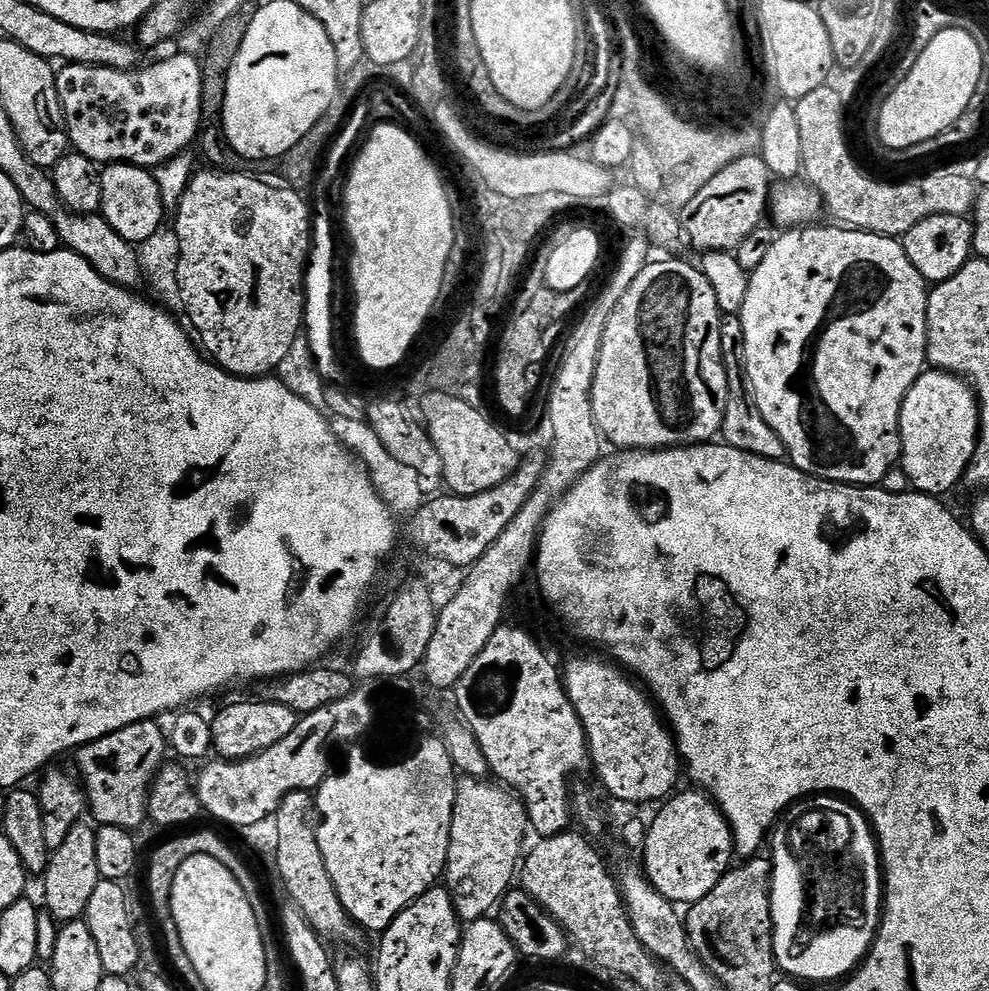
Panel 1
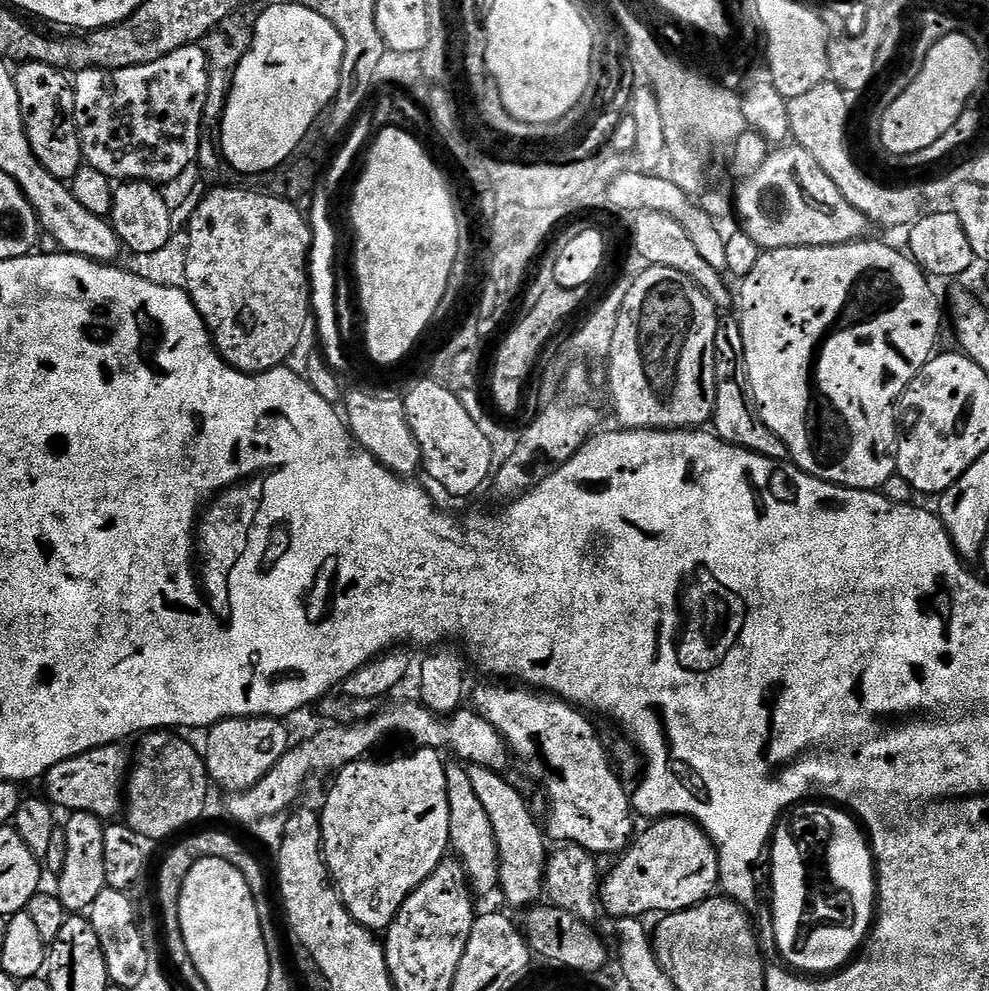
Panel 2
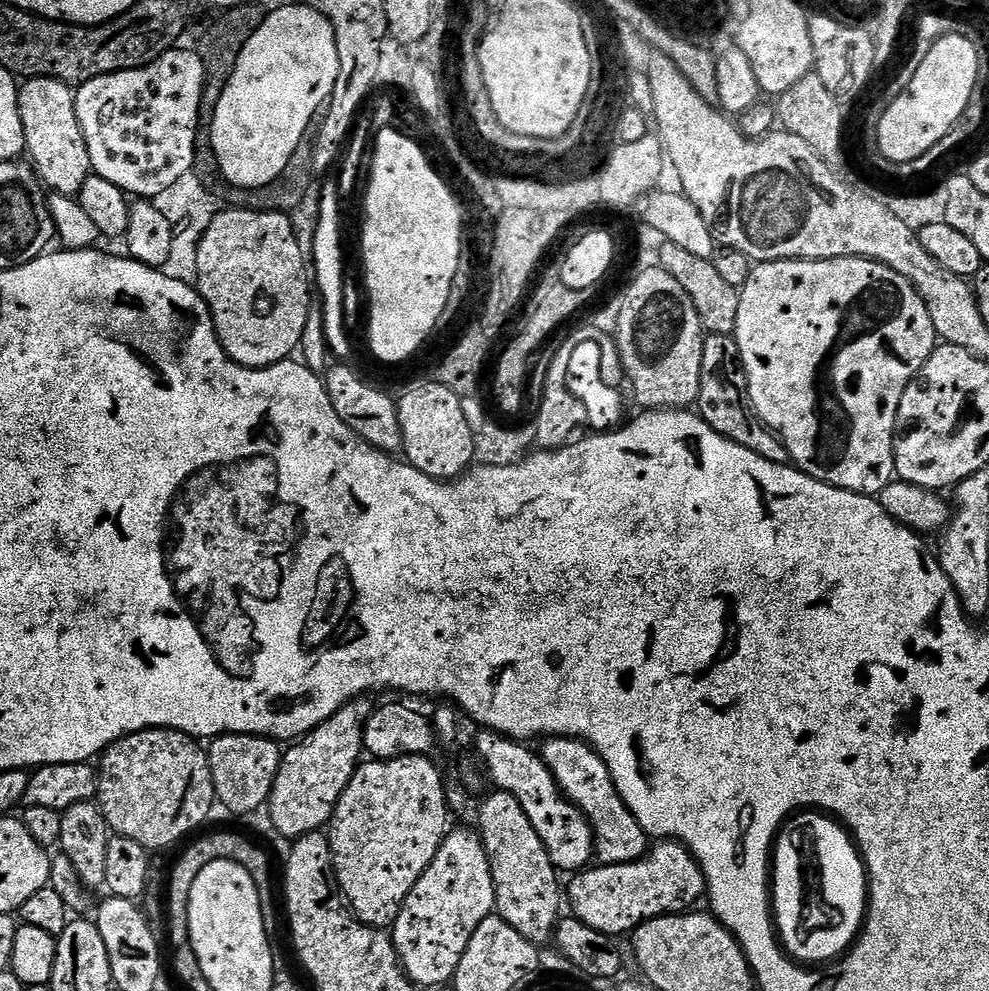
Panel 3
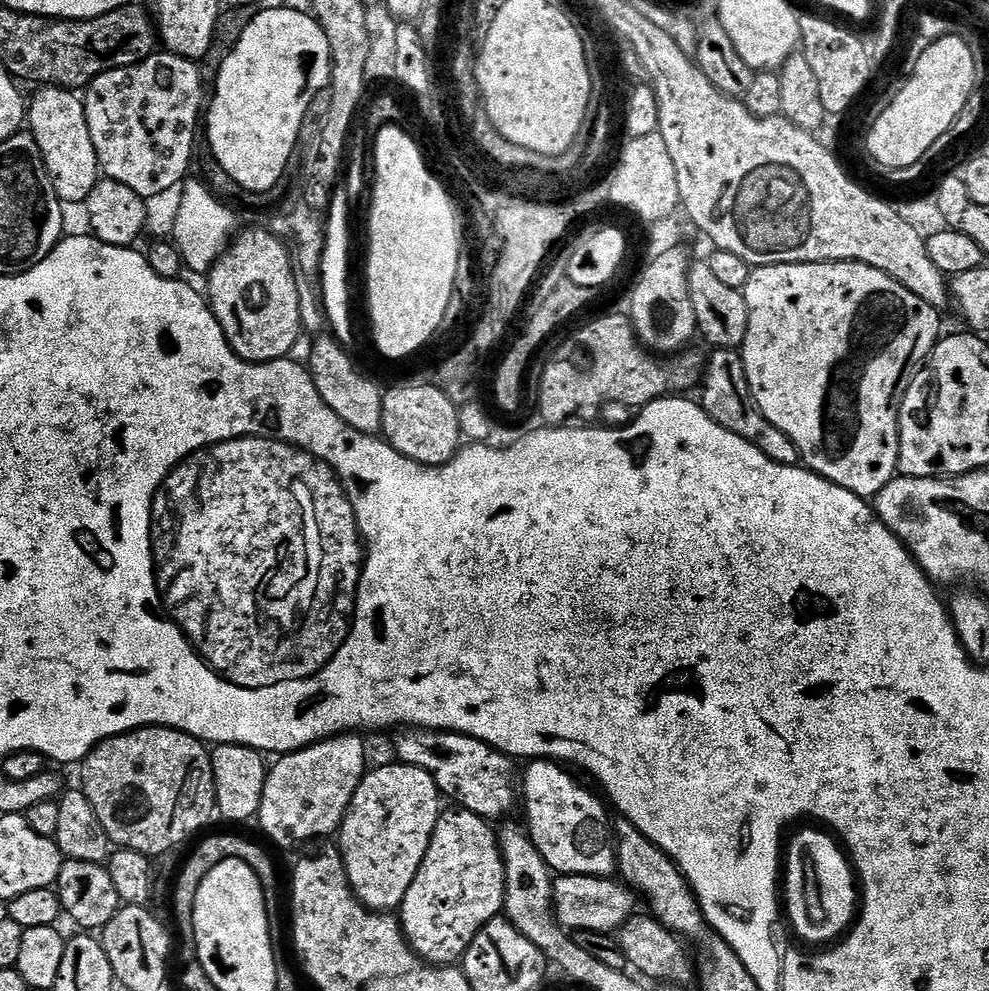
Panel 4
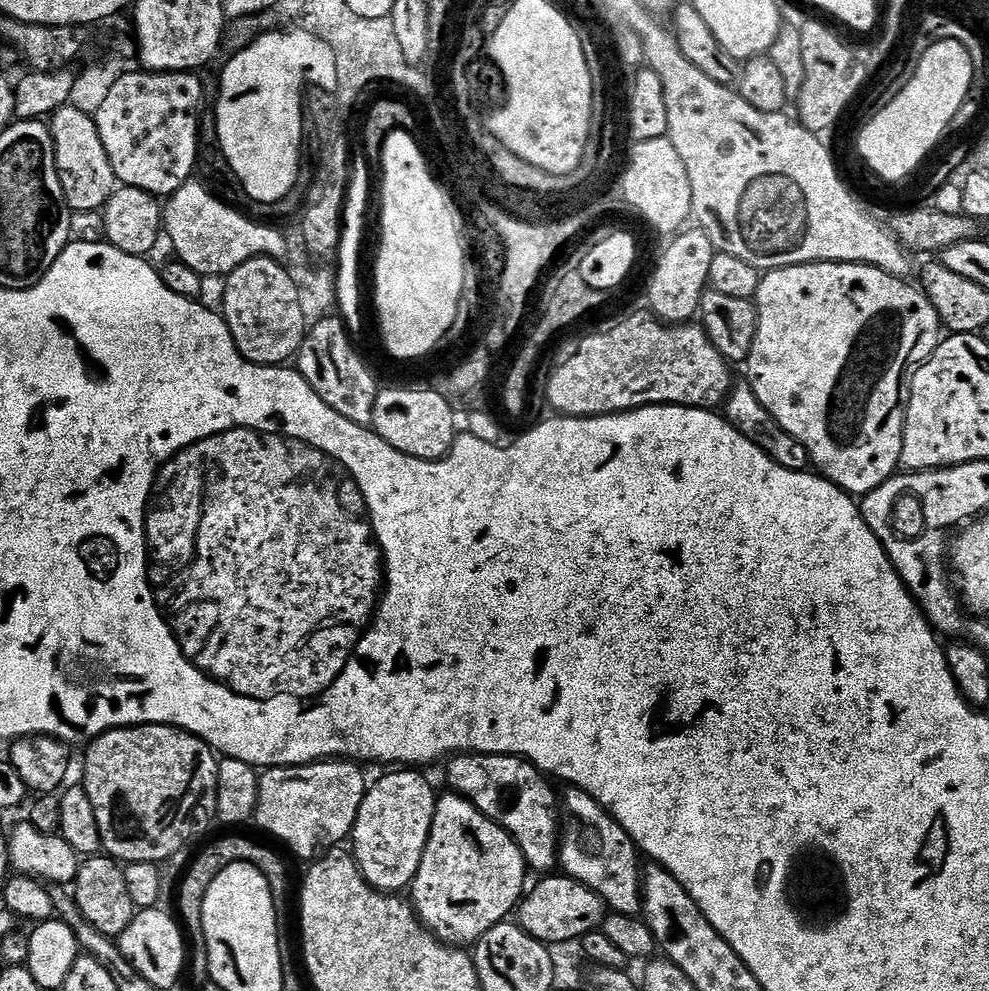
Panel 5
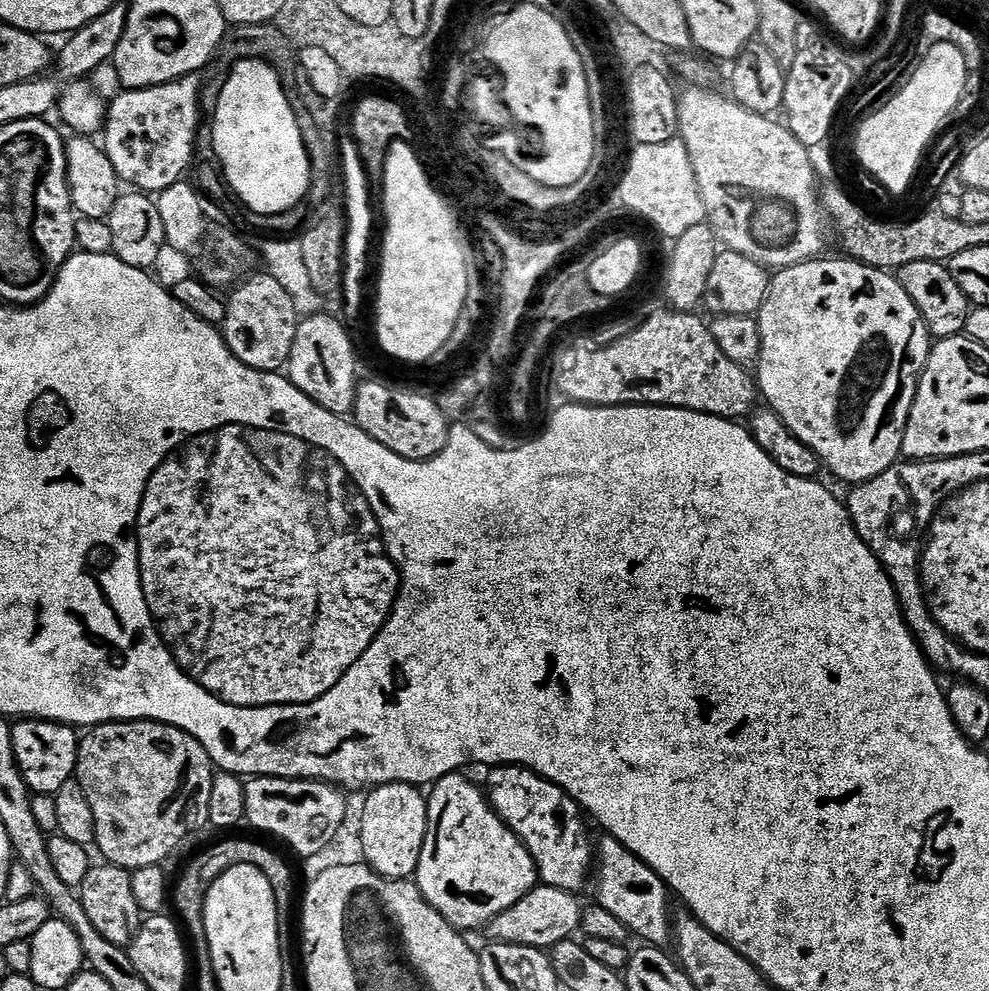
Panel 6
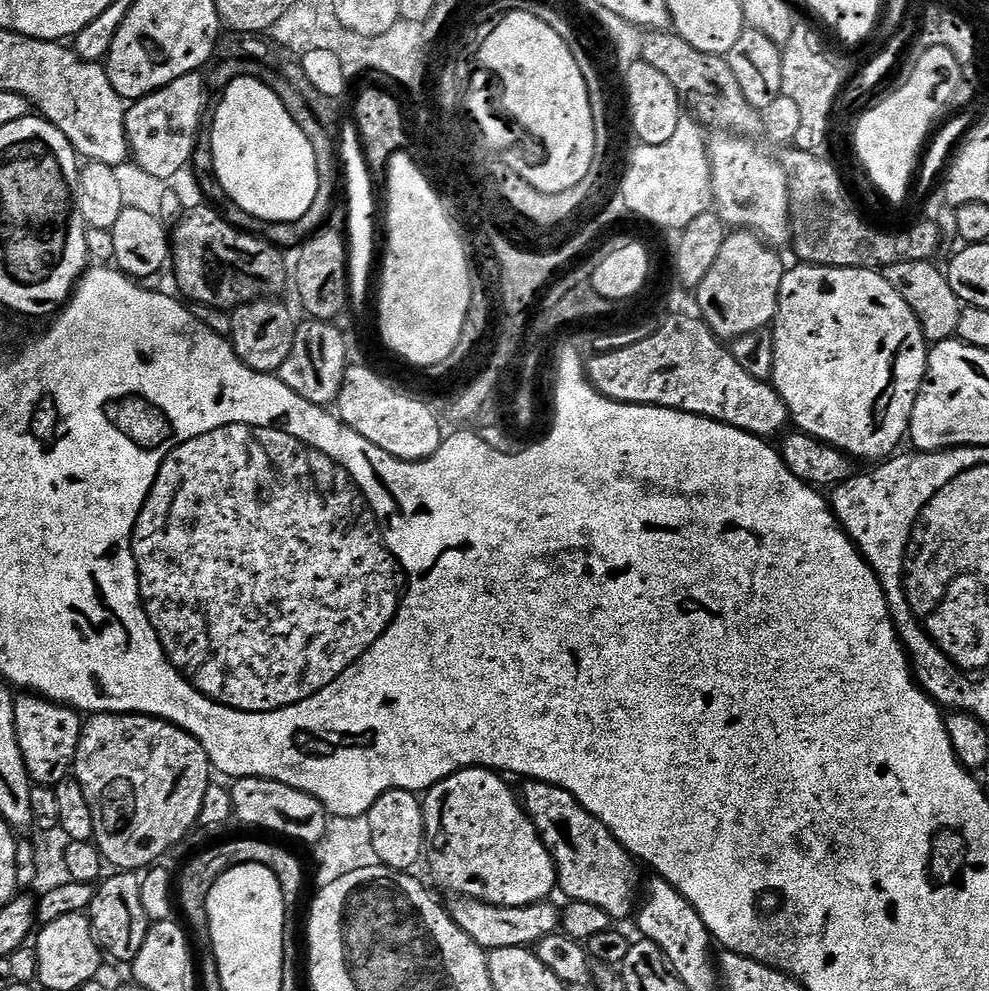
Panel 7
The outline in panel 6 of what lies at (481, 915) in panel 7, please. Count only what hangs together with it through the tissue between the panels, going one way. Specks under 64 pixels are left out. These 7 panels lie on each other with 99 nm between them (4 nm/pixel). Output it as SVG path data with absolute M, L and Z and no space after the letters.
M540 884L532 888L510 910L496 916L486 926L491 939L498 944L521 944L527 948L551 950L558 942L571 940L580 932L582 915L581 897L575 892L558 890L554 886Z

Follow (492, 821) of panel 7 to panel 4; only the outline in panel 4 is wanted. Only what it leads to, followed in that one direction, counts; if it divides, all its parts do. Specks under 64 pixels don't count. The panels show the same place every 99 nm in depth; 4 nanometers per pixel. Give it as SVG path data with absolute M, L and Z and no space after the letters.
M441 811L426 858L422 858L422 866L398 909L400 927L409 946L420 959L437 966L463 961L480 927L504 912L506 870L497 833L485 817L455 811Z

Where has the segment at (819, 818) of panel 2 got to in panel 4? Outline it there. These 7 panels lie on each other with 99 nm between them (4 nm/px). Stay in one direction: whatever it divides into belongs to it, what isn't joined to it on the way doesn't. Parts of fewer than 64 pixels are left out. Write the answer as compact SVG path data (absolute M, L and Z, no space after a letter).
M819 827L816 828L804 828L789 844L787 841L786 867L782 872L782 892L783 895L784 892L788 895L786 916L787 919L788 916L792 919L793 930L802 939L809 940L812 944L820 944L816 946L824 946L837 938L843 937L849 931L850 925L858 912L858 880L854 875L854 869L845 849L827 831L821 830Z

